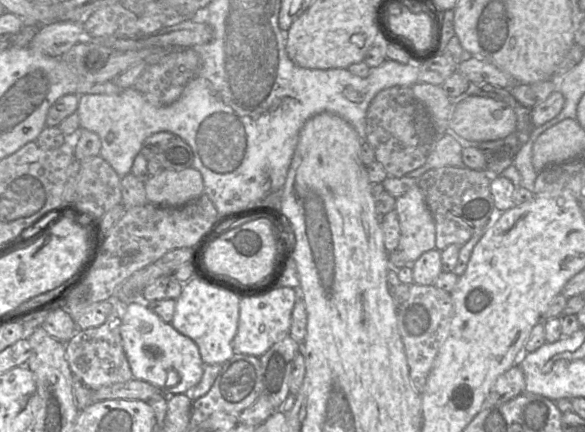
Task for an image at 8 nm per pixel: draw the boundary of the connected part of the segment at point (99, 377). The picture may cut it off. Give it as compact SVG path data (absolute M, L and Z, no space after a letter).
M115 303L113 310L102 325L83 330L79 329L66 342L66 359L73 375L81 378L93 391L103 386L123 383L133 379L121 338L123 306Z

